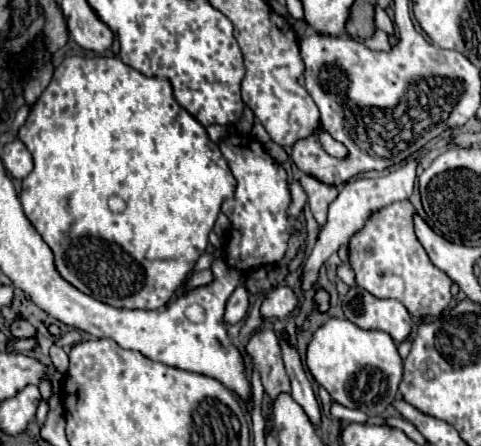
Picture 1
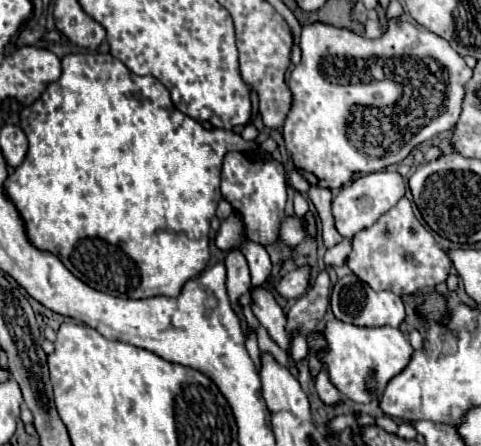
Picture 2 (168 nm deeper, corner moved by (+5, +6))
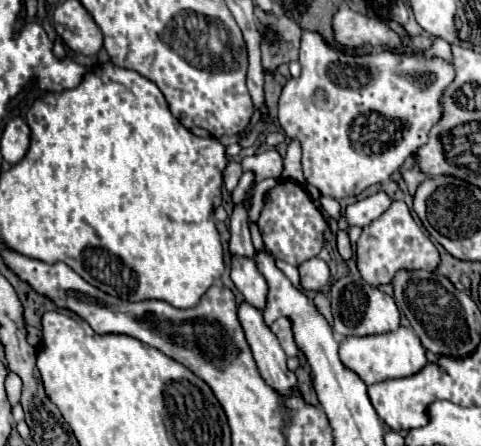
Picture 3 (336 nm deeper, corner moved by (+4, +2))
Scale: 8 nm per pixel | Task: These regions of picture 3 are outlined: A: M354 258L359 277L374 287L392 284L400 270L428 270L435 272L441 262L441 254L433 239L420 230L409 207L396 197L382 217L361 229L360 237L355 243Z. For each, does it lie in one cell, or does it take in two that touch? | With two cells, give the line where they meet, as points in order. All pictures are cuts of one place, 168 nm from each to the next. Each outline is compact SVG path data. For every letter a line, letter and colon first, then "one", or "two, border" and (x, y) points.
A: one

